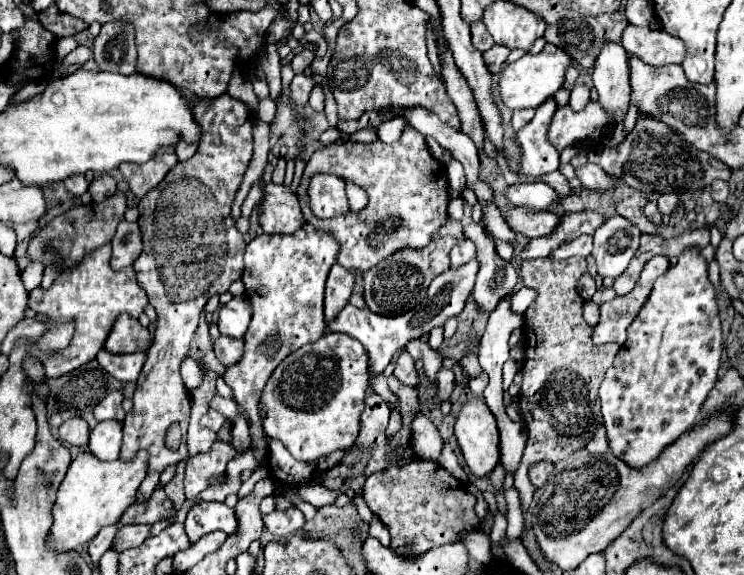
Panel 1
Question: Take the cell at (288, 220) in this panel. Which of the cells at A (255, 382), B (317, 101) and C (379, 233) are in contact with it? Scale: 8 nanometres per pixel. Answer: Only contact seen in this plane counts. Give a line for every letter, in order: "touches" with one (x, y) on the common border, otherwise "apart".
A: touches (283, 233)
B: apart
C: touches (300, 206)

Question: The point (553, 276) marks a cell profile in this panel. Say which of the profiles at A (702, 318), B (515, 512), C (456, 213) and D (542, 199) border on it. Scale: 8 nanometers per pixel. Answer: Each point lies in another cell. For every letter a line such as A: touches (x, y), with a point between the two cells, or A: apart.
A: touches (602, 380)
B: touches (520, 497)
C: apart
D: apart

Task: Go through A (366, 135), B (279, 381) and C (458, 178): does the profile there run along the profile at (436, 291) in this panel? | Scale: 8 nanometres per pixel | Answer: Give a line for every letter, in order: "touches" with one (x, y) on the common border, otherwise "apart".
A: apart
B: touches (363, 348)
C: apart

